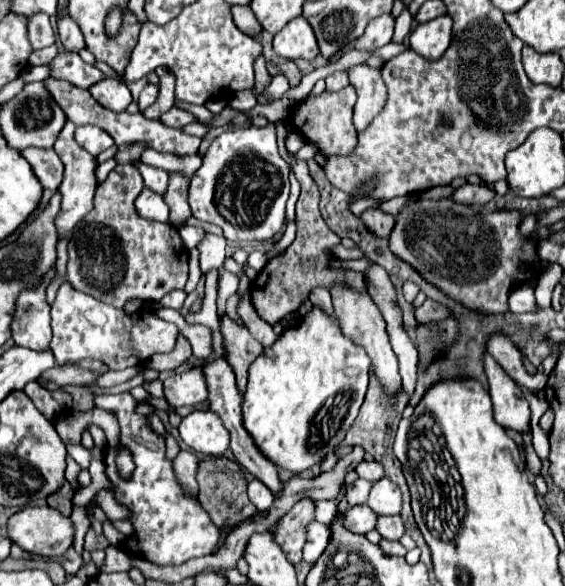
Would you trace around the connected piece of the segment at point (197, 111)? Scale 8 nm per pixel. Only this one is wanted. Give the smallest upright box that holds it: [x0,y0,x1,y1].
[176,103,214,123]

